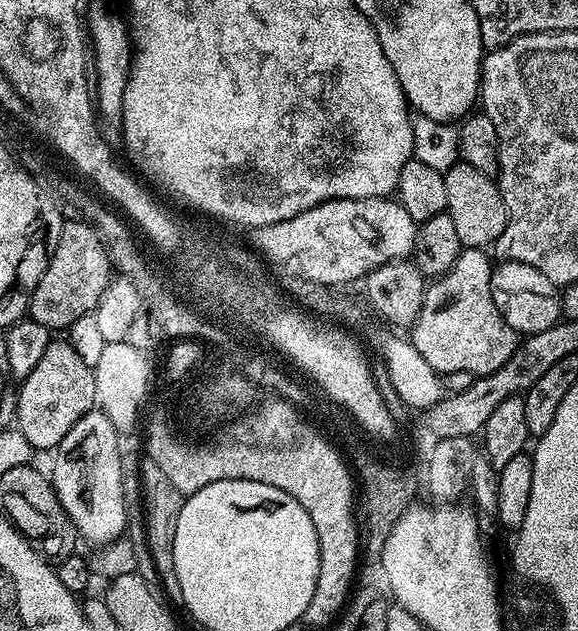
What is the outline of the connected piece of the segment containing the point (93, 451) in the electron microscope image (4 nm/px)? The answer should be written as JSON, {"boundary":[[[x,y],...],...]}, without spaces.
{"boundary":[[[91,409],[72,425],[64,441],[60,441],[52,455],[54,468],[48,471],[56,497],[60,505],[64,505],[64,513],[68,513],[79,536],[93,545],[105,545],[123,538],[128,527],[126,483],[122,480],[122,451],[118,448],[118,439],[119,432],[105,413]]]}

